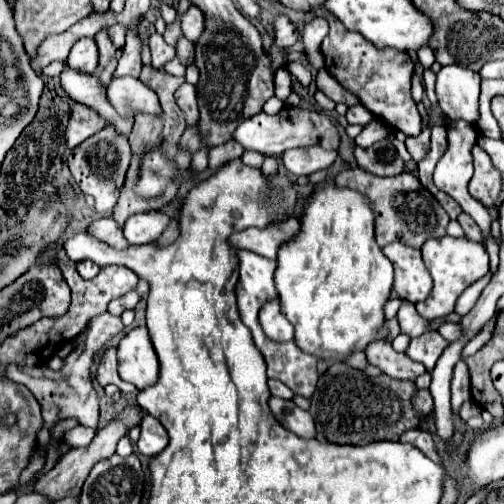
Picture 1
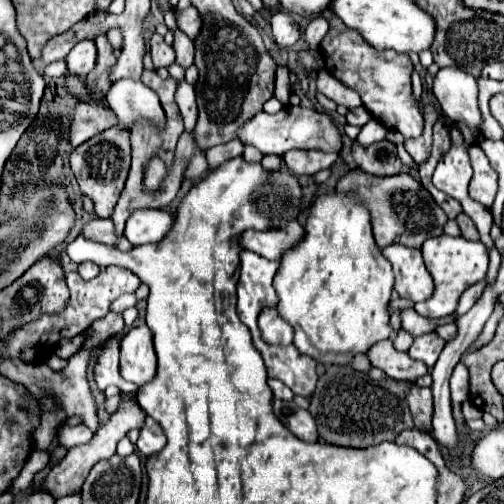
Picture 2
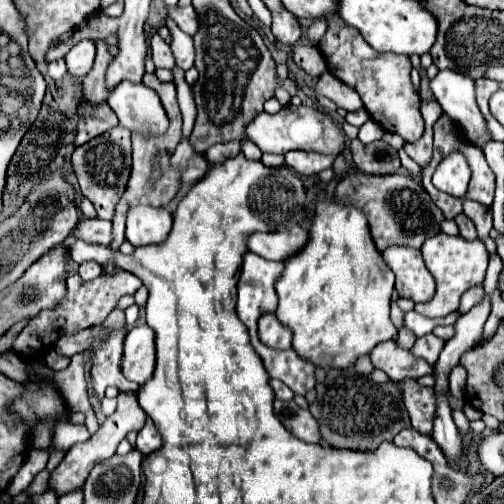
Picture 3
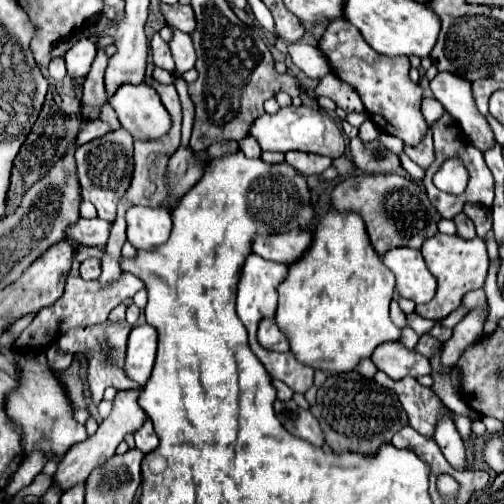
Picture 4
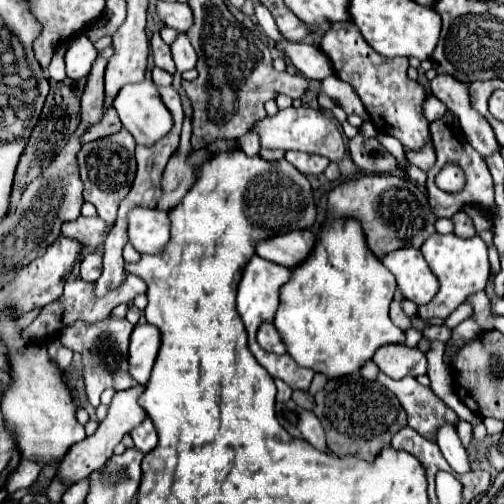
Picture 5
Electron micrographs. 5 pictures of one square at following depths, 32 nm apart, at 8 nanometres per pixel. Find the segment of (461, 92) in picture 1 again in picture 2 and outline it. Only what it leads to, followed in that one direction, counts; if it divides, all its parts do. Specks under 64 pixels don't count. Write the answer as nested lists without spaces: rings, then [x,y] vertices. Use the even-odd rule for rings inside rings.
[[[442,68],[436,76],[434,76],[434,82],[432,82],[432,92],[444,112],[444,116],[448,116],[452,122],[462,122],[470,128],[472,136],[474,136],[474,142],[480,142],[484,140],[484,134],[482,134],[482,116],[480,116],[480,110],[478,110],[478,80],[460,70],[460,68]]]

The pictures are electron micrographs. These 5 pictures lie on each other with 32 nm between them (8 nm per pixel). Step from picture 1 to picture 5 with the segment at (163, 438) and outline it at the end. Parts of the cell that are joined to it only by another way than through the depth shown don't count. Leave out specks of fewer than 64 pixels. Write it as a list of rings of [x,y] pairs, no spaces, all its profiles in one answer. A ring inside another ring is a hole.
[[[146,418],[142,424],[138,424],[136,428],[132,428],[132,440],[134,440],[134,446],[140,450],[140,452],[150,452],[156,448],[158,444],[158,434],[156,434],[156,428],[154,428],[154,422],[150,418]]]

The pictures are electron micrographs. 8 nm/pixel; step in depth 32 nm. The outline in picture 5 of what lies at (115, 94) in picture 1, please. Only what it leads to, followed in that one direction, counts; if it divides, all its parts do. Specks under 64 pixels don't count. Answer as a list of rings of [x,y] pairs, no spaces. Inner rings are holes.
[[[151,68],[147,69],[144,82],[126,84],[114,100],[114,108],[118,110],[122,126],[134,136],[138,144],[154,144],[156,140],[164,138],[172,128],[172,114],[168,112],[168,108],[160,98],[160,92],[152,81],[151,71]]]

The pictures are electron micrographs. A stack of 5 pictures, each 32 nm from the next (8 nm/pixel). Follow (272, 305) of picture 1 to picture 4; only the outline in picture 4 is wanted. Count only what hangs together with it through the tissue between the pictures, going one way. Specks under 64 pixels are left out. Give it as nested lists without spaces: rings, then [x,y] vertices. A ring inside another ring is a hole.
[[[266,318],[266,320],[260,322],[258,342],[260,342],[262,348],[266,348],[266,350],[274,350],[274,352],[286,352],[286,350],[288,350],[288,338],[286,338],[284,332],[276,326],[274,318]]]

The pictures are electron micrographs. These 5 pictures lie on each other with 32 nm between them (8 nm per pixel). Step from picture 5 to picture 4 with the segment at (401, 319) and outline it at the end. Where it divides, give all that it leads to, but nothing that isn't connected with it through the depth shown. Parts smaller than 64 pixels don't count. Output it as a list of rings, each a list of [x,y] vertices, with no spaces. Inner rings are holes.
[[[392,300],[390,310],[392,310],[392,322],[394,322],[398,328],[406,328],[406,326],[408,326],[408,322],[406,322],[406,314],[400,310],[398,300]]]

